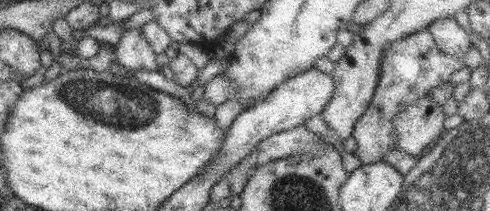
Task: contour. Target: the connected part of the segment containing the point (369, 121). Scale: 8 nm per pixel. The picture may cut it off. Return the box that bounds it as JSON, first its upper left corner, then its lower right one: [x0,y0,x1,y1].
[353,29,466,164]

